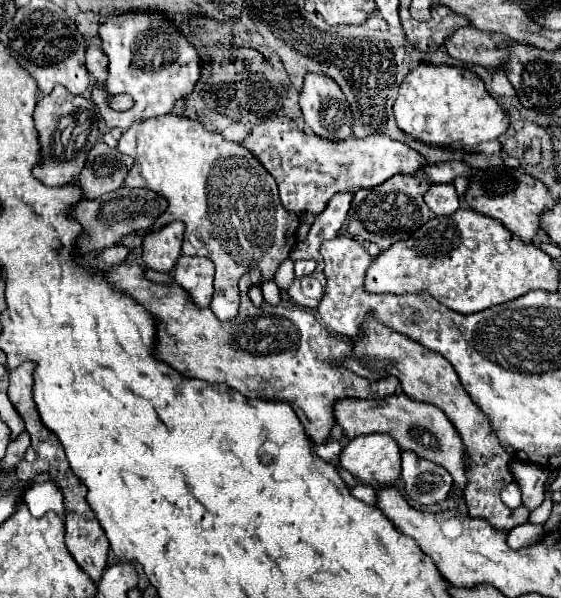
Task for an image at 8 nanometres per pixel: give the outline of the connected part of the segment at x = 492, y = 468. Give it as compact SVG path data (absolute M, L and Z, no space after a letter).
M368 317L364 323L364 339L352 343L352 355L344 361L348 369L358 373L360 377L366 379L382 379L388 375L398 377L402 391L416 399L416 401L428 401L440 407L450 423L456 427L458 435L462 437L464 443L464 453L466 453L466 487L464 487L464 499L468 505L468 515L470 517L482 517L490 521L496 529L510 531L516 525L522 525L528 521L530 511L524 507L518 509L508 509L500 501L500 489L513 481L510 473L510 457L500 445L496 433L492 433L492 425L484 413L480 413L480 407L468 397L464 387L460 385L460 379L452 365L442 357L436 355L434 351L418 345L416 341L404 337L402 333L396 333L388 329L386 325L374 321Z

